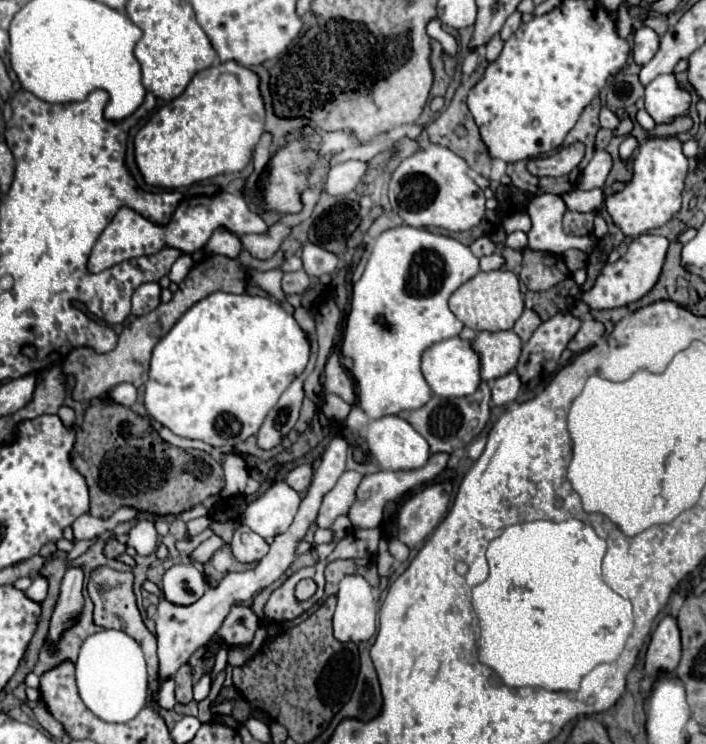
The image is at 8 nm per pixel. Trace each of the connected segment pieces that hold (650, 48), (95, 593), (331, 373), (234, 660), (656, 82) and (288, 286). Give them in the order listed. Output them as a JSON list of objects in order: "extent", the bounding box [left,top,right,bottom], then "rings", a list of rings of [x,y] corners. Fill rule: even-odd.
[{"extent":[632,22,660,66],"rings":[[[636,22],[634,28],[636,28],[634,48],[632,48],[634,62],[638,66],[644,66],[644,64],[648,64],[654,58],[654,54],[658,50],[658,44],[660,44],[660,38],[658,38],[658,34],[652,28],[644,28],[640,22]]]},{"extent":[88,568,158,692],"rings":[[[112,568],[104,570],[94,570],[88,582],[88,592],[90,598],[94,600],[94,622],[98,626],[104,628],[114,628],[114,630],[124,630],[128,636],[132,636],[144,650],[146,662],[148,662],[148,672],[150,672],[150,680],[152,680],[152,688],[156,692],[156,676],[158,676],[158,656],[156,656],[156,636],[150,634],[142,622],[142,616],[138,612],[136,606],[136,598],[134,598],[134,574],[132,572],[118,572]]]},{"extent":[324,352,356,404],"rings":[[[334,352],[328,358],[326,364],[326,380],[324,380],[324,390],[326,392],[334,392],[338,396],[342,396],[342,400],[354,404],[356,402],[356,392],[354,392],[354,380],[352,376],[342,368],[338,354]]]},{"extent":[228,626,266,666],"rings":[[[260,626],[258,632],[256,632],[256,636],[254,636],[254,640],[252,640],[248,646],[229,648],[228,663],[232,666],[244,666],[248,660],[252,660],[252,658],[260,652],[264,640],[266,640],[266,628]]]},{"extent":[646,74,690,124],"rings":[[[660,74],[646,86],[646,110],[656,124],[670,122],[674,116],[684,116],[690,104],[690,94],[680,90],[674,74]]]},{"extent":[282,270,310,294],"rings":[[[304,270],[298,272],[286,272],[282,278],[282,290],[284,294],[304,294],[308,288],[310,280]]]}]

